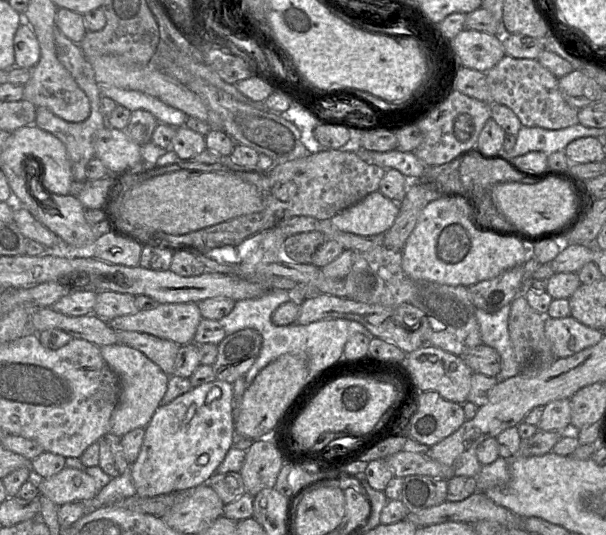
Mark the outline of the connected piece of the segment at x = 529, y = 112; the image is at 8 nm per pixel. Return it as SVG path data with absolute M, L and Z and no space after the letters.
M505 55L485 74L492 102L510 108L522 126L559 130L579 123L578 109L565 101L559 89L558 78L537 59L518 59Z

